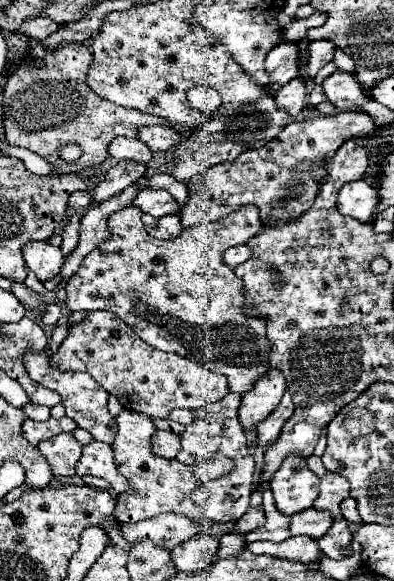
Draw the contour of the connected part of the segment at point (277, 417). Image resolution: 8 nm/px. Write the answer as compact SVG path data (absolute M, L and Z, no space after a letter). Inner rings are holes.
M286 391L280 405L274 409L274 413L270 417L266 417L262 423L258 423L258 449L264 451L278 439L282 425L290 419L292 413L294 413L294 403L292 403L290 393Z

